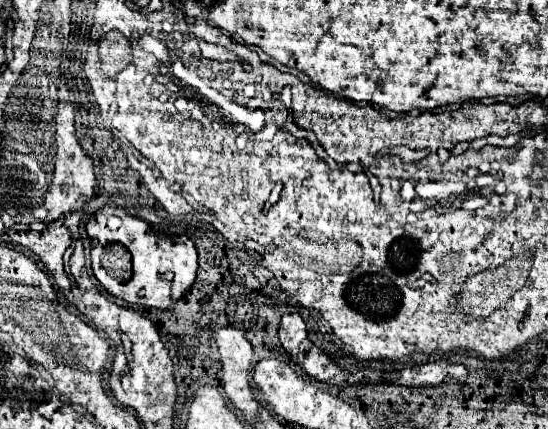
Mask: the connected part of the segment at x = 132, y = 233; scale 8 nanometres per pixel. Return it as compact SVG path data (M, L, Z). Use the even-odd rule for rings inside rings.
M103 206L89 218L87 236L91 241L97 240L101 246L119 242L129 250L133 262L133 274L123 284L123 288L115 292L117 298L123 298L129 304L139 304L145 308L153 306L165 310L173 302L177 302L187 292L187 288L191 288L195 280L197 248L189 236L175 238L175 236L155 232L145 220L137 216L129 216L127 212L113 206Z

